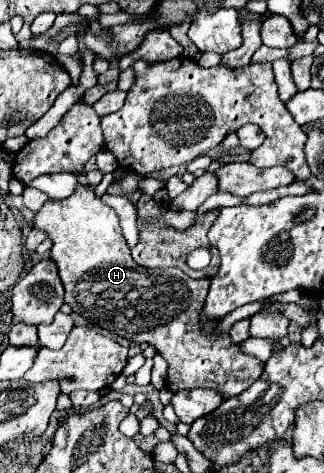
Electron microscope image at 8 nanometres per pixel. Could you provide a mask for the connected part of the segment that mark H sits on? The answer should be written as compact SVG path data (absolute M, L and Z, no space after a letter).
M77 184L75 192L63 200L47 200L43 208L33 218L33 228L43 230L53 242L51 260L57 264L59 278L65 286L65 302L73 308L75 314L87 318L95 326L123 336L135 344L149 342L157 352L167 360L167 388L191 390L191 388L211 388L217 390L225 400L245 392L255 380L261 378L265 362L255 356L247 356L239 350L237 344L223 336L205 334L199 330L199 314L207 296L207 278L191 278L179 268L143 268L133 262L131 250L121 234L119 216L113 208L101 202L89 186Z

